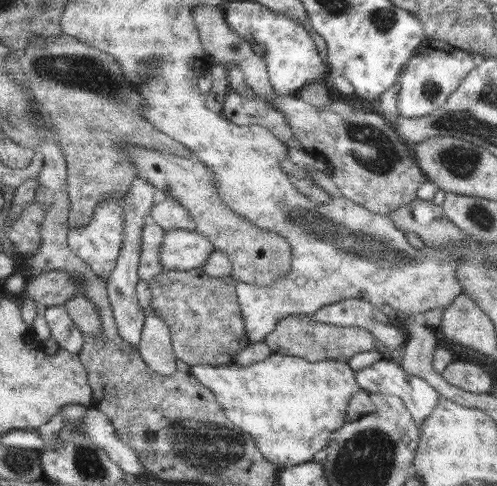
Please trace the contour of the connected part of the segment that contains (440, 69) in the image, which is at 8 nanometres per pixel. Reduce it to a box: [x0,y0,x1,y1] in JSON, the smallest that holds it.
[396,38,476,118]

